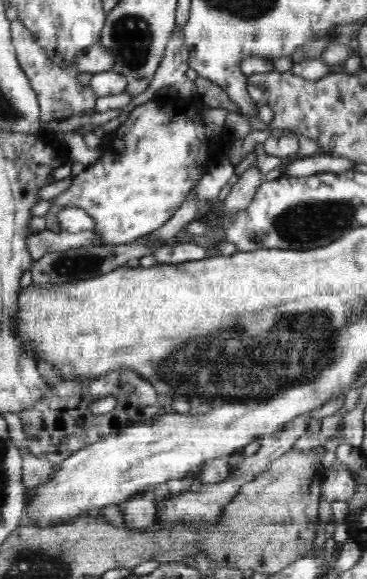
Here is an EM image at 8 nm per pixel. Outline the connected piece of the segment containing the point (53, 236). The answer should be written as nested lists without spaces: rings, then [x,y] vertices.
[[[94,228],[79,232],[61,230],[58,233],[45,229],[37,234],[33,234],[27,240],[27,244],[30,246],[32,263],[34,263],[40,260],[42,256],[52,252],[66,251],[78,246],[96,244],[96,241],[100,241],[100,238],[102,237],[98,237]]]

